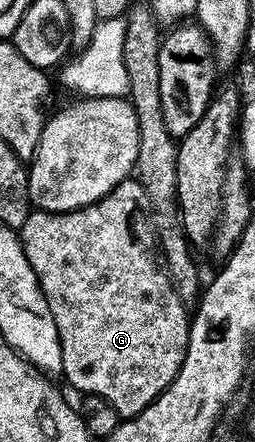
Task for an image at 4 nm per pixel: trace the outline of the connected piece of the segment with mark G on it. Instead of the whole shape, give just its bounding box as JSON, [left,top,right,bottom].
[19,181,190,420]

